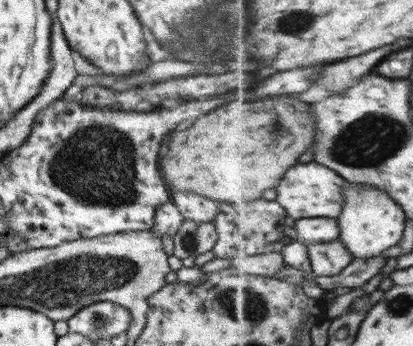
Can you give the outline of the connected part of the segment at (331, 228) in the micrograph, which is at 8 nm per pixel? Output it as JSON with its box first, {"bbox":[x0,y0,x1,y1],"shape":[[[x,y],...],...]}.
{"bbox":[297,218,342,243],"shape":[[[306,218],[297,222],[299,242],[327,243],[341,239],[342,229],[338,219]]]}

